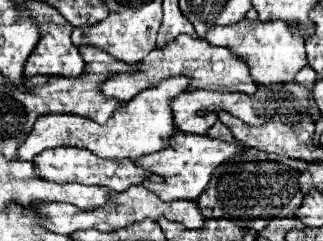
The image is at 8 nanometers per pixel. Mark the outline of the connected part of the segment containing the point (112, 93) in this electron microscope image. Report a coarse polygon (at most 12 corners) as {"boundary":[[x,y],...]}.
{"boundary":[[181,34],[153,48],[137,74],[113,74],[105,98],[127,102],[169,76],[187,92],[245,92],[257,84],[227,48]]}

